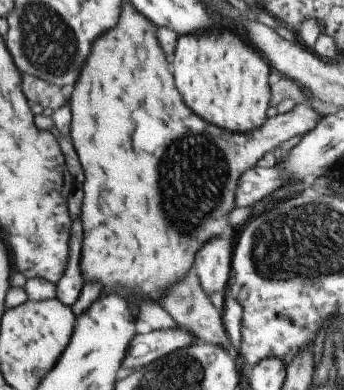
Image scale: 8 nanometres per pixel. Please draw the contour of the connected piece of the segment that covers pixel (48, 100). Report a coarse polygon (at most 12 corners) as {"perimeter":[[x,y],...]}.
{"perimeter":[[21,75],[28,102],[57,110],[68,102],[58,86]]}

